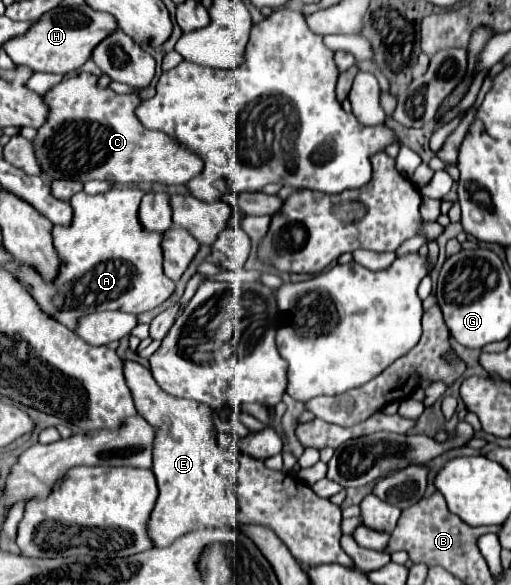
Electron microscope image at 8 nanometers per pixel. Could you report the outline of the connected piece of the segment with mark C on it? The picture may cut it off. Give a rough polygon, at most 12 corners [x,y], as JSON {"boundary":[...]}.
{"boundary":[[80,71],[46,95],[46,181],[184,185],[202,159]]}

